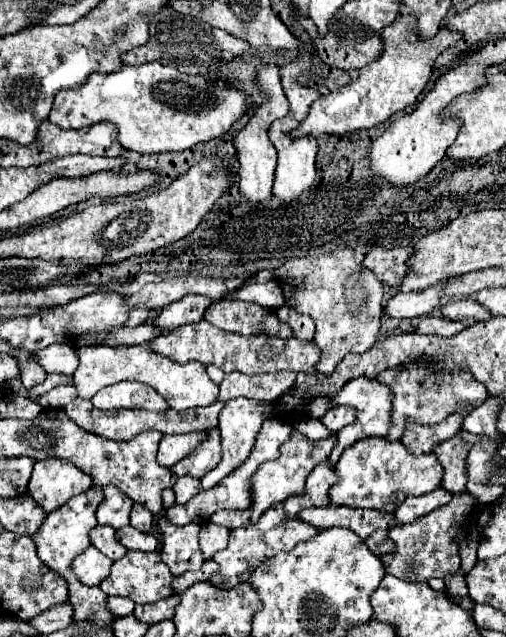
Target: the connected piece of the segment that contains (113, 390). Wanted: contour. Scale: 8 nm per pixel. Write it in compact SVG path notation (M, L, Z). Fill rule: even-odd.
M117 382L113 386L105 386L93 396L93 406L99 410L143 408L157 412L169 408L163 396L141 382Z

